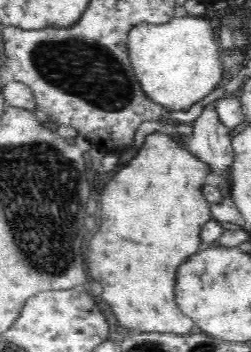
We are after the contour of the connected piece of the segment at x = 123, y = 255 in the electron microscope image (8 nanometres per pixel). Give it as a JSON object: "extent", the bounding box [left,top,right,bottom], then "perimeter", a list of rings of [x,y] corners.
{"extent":[84,132,211,334],"perimeter":[[[152,132],[152,134],[146,134],[144,136],[144,142],[142,147],[138,149],[131,149],[128,154],[124,166],[120,166],[102,186],[102,192],[100,192],[100,224],[98,224],[98,230],[96,234],[88,240],[86,244],[86,251],[84,251],[84,269],[87,271],[88,276],[96,280],[100,286],[102,286],[102,296],[104,302],[112,308],[114,316],[117,318],[118,324],[125,328],[132,328],[134,330],[142,331],[174,331],[175,334],[192,334],[192,331],[198,330],[193,324],[190,317],[186,316],[176,304],[173,295],[175,268],[190,254],[195,253],[200,249],[203,244],[199,242],[199,226],[202,223],[210,221],[211,210],[210,203],[206,200],[202,188],[206,185],[206,176],[211,172],[210,165],[198,158],[198,155],[190,151],[186,146],[184,138],[174,137],[172,134],[164,134],[164,132]]]}

